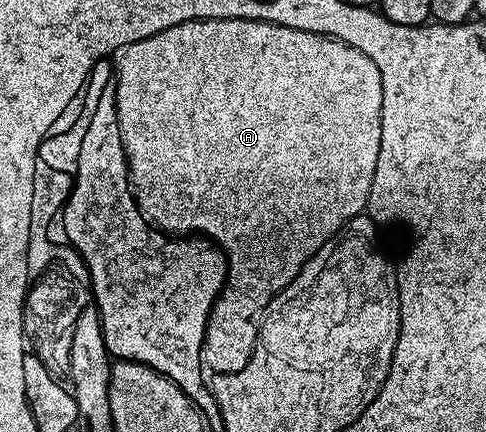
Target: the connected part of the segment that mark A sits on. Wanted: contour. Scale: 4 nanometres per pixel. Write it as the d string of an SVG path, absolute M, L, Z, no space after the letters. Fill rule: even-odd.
M193 20L192 22L180 22L180 26L168 26L168 30L160 30L160 34L152 34L152 38L146 38L143 44L134 43L133 46L128 45L116 50L113 64L118 133L122 139L122 148L126 152L126 170L130 178L130 193L134 200L140 202L144 222L148 222L150 227L156 227L168 234L189 235L196 242L216 246L223 255L223 273L226 276L226 285L222 287L222 293L212 306L210 313L213 316L226 316L226 320L234 320L234 316L238 316L238 308L259 308L262 313L265 312L266 307L270 304L270 299L278 292L284 291L293 282L296 274L300 274L300 270L318 253L324 246L324 242L328 242L338 235L354 216L363 215L366 200L370 196L372 174L376 174L376 158L380 158L380 130L382 129L380 70L376 70L376 62L372 62L372 58L368 58L368 54L360 54L360 50L339 40L333 40L331 36L308 34L308 30L292 30L288 26L276 26L272 22L264 22L263 20Z

